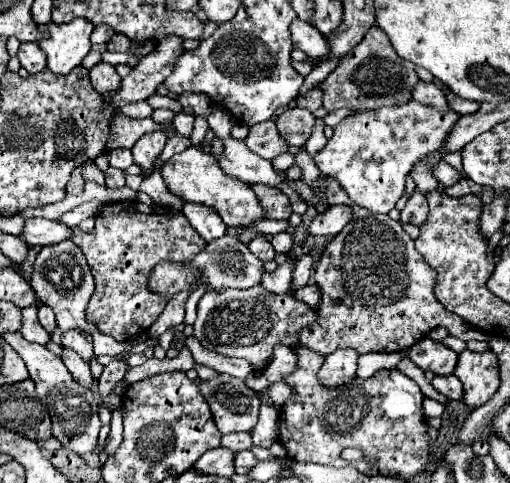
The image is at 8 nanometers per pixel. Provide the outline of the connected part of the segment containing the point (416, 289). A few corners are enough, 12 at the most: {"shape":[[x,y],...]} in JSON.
{"shape":[[354,206],[314,266],[324,358],[430,330],[488,340],[434,296],[398,220]]}

